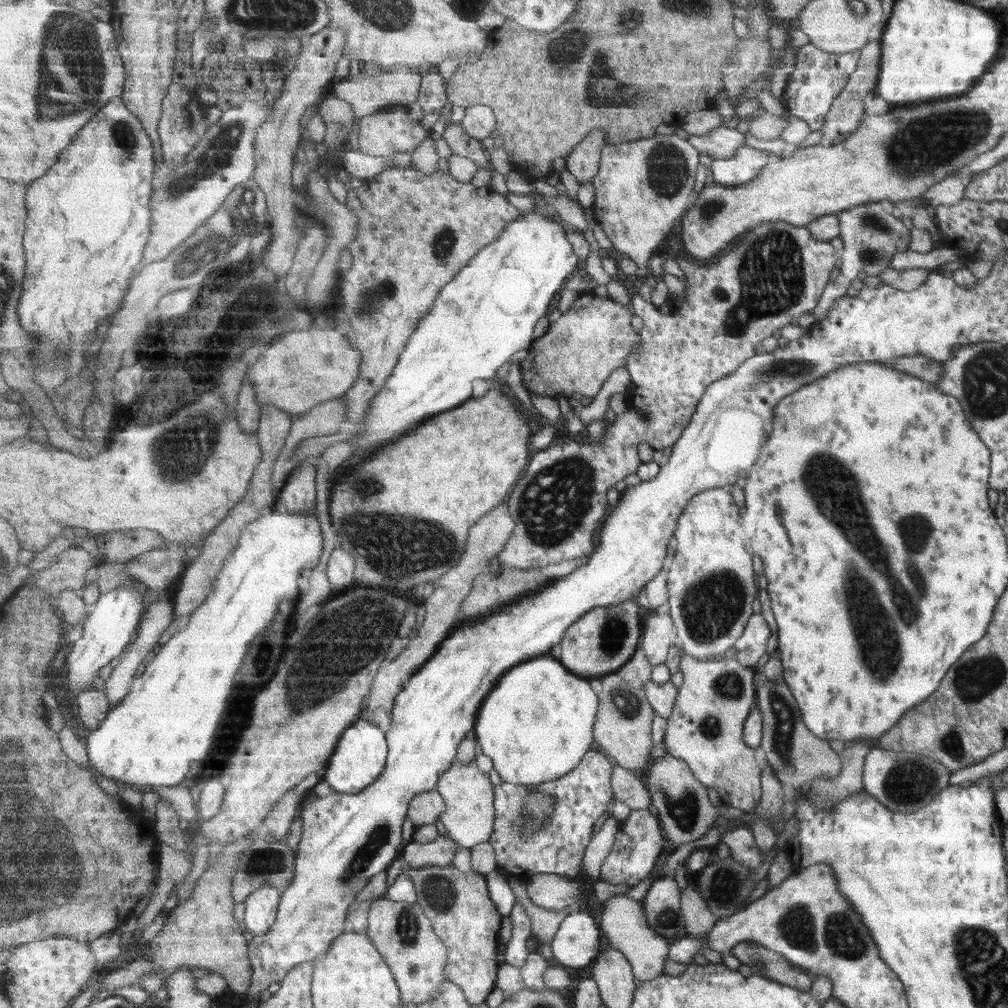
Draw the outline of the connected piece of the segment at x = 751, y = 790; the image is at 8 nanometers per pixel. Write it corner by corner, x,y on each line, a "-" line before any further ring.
683,653
680,662
683,684
677,694
673,714
667,719
662,748
687,761
693,774
703,786
717,792
721,804
739,808
743,813
752,812
761,798
761,769
753,758
753,749
742,740
743,720
750,714
753,702
753,672
740,665
734,658
717,661
700,661

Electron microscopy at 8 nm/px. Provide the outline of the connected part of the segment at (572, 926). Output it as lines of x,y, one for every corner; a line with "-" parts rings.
578,910
567,915
552,941
555,959
567,968
585,969
600,956
602,929
591,914

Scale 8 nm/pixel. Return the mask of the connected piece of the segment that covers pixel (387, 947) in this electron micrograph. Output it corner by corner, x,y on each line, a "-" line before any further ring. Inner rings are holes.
385,896
373,901
367,935
398,980
402,1004
419,1005
432,1000
440,992
446,982
448,950
435,934
433,924
419,902
395,902

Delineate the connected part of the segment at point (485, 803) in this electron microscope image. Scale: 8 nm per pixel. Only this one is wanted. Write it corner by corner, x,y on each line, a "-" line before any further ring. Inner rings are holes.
456,758
450,770
440,777
435,790
439,791
446,801
446,811
440,816
440,821
445,826
450,838
456,840
461,847
470,849
483,842
490,842
496,824
495,791
491,780
489,780
489,775
479,770
475,760
469,764
463,764

